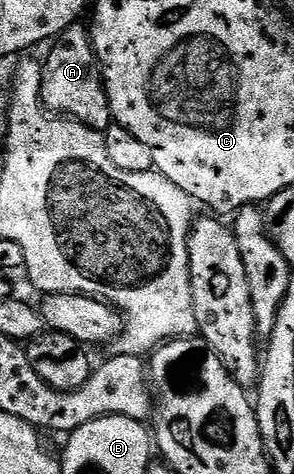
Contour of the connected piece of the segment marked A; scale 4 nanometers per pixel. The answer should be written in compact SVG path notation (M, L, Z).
M84 24L71 26L61 32L51 43L52 51L42 62L40 100L45 110L56 116L71 118L91 130L105 131L113 125L114 119L110 100L106 96L104 77L100 71L100 61L92 47L89 27Z

